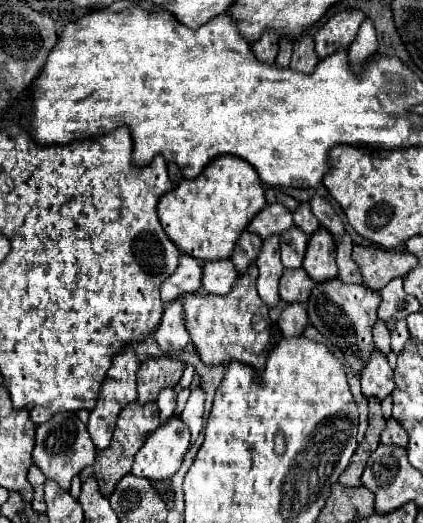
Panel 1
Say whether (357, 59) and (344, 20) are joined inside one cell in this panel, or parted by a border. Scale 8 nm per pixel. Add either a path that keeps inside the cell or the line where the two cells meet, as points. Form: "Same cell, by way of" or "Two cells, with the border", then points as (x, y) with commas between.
Two cells, with the border (348, 49), (351, 46), (351, 43), (355, 40), (355, 37), (358, 35), (360, 24), (366, 19), (366, 17)

